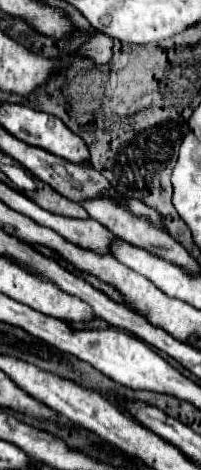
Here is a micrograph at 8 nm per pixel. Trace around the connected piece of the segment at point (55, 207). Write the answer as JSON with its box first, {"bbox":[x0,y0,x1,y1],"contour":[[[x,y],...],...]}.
{"bbox":[20,178,88,218],"contour":[[[38,178],[34,180],[38,184],[38,192],[26,192],[20,190],[26,198],[30,198],[32,202],[36,202],[40,208],[52,212],[52,214],[60,214],[60,216],[70,216],[70,218],[88,218],[88,212],[80,206],[74,204],[72,200],[66,200],[64,196],[58,196],[58,192],[54,192],[50,186],[38,182]]]}

